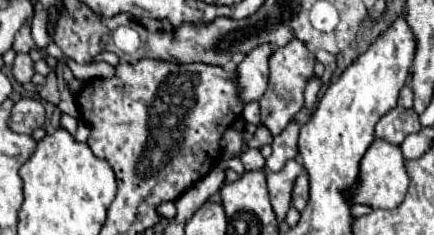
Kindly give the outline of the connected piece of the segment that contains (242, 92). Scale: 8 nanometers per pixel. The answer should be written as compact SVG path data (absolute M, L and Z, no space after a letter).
M263 45L263 49L253 49L247 53L243 63L237 67L237 89L239 89L239 99L243 103L259 101L267 89L267 59L273 53L273 47Z

